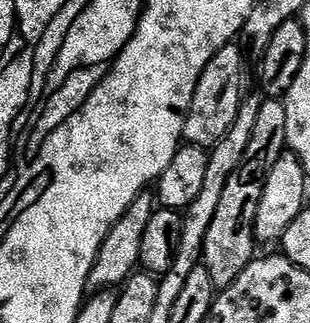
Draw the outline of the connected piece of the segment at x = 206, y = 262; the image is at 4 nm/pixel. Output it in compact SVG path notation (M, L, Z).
M264 98L259 101L259 106L258 119L254 121L254 131L250 133L246 154L242 154L238 170L230 174L230 182L226 182L226 190L222 190L222 200L218 202L214 222L210 222L210 230L206 230L202 266L210 274L210 282L216 290L229 288L238 278L238 274L242 274L244 267L253 260L255 252L252 251L258 247L254 229L258 202L262 202L264 179L276 159L286 152L288 139L283 99Z

